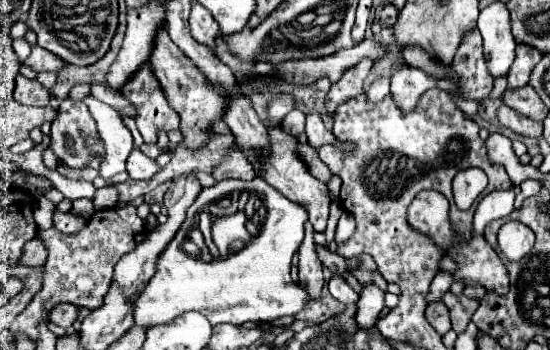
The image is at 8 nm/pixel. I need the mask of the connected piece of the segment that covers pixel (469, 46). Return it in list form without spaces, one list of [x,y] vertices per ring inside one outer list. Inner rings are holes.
[[[466,31],[456,55],[452,69],[462,83],[462,99],[486,99],[492,91],[492,75],[486,71],[486,57],[482,51],[480,31]]]

